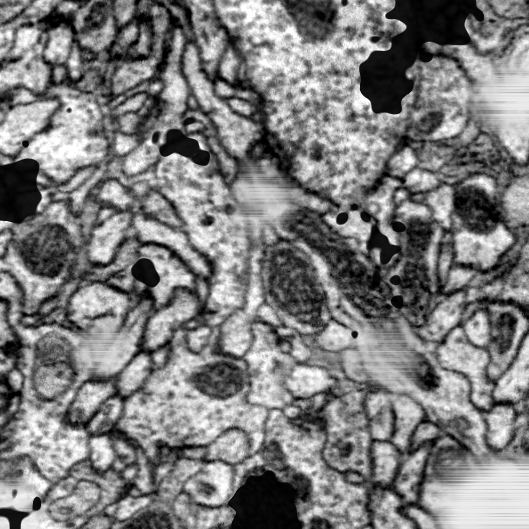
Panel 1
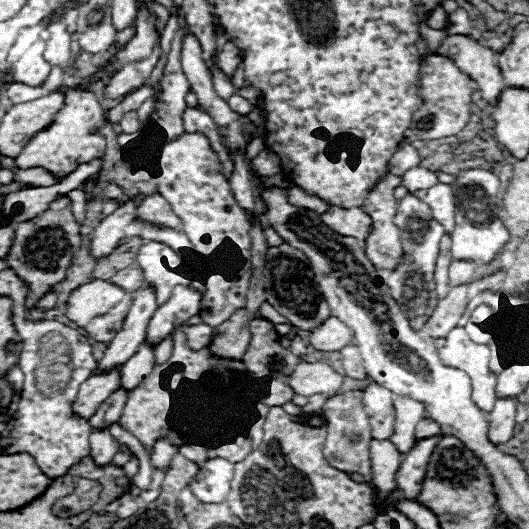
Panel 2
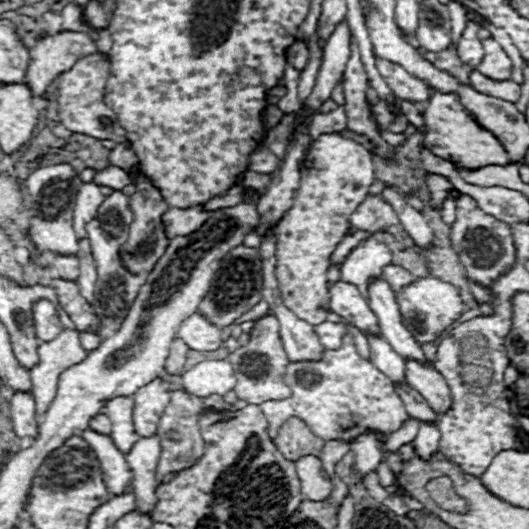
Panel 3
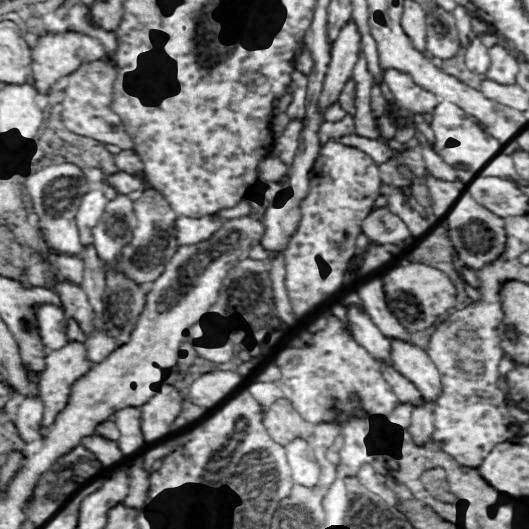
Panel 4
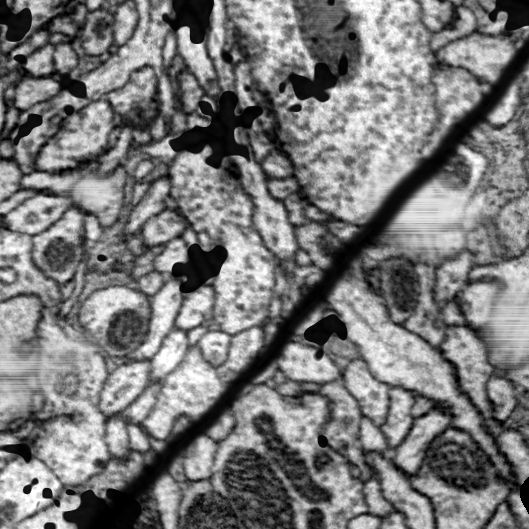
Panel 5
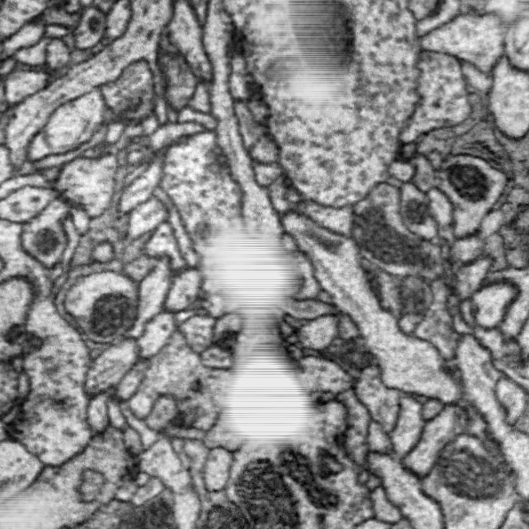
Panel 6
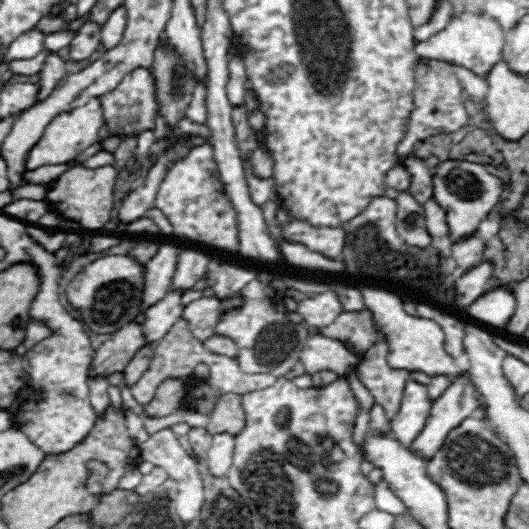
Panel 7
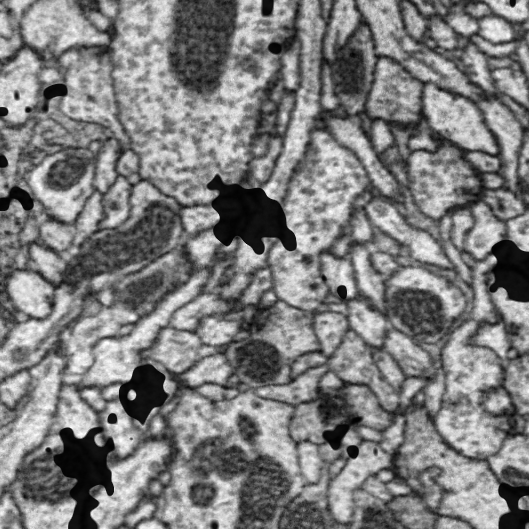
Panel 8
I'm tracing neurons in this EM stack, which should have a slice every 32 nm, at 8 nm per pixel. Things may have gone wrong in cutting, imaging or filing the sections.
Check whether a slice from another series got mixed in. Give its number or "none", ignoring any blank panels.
none

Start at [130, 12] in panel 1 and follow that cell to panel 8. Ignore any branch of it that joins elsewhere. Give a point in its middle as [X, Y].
[414, 24]

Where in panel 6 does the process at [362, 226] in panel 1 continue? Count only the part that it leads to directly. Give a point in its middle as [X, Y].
[339, 219]

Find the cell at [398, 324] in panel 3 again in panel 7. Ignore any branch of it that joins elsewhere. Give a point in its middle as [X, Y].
[160, 271]

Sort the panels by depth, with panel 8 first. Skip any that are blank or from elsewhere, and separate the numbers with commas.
8, 7, 6, 5, 4, 3, 2, 1

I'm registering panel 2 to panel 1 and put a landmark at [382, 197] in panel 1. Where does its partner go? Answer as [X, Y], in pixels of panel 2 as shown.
[382, 197]

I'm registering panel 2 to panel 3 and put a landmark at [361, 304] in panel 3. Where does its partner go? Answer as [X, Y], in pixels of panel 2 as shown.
[167, 304]

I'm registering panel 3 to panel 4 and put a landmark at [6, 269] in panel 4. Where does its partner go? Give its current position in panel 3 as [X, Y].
[1, 263]

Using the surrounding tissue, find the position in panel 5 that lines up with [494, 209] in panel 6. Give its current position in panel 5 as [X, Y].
[475, 193]

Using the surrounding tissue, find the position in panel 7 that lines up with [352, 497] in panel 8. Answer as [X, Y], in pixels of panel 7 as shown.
[179, 487]

